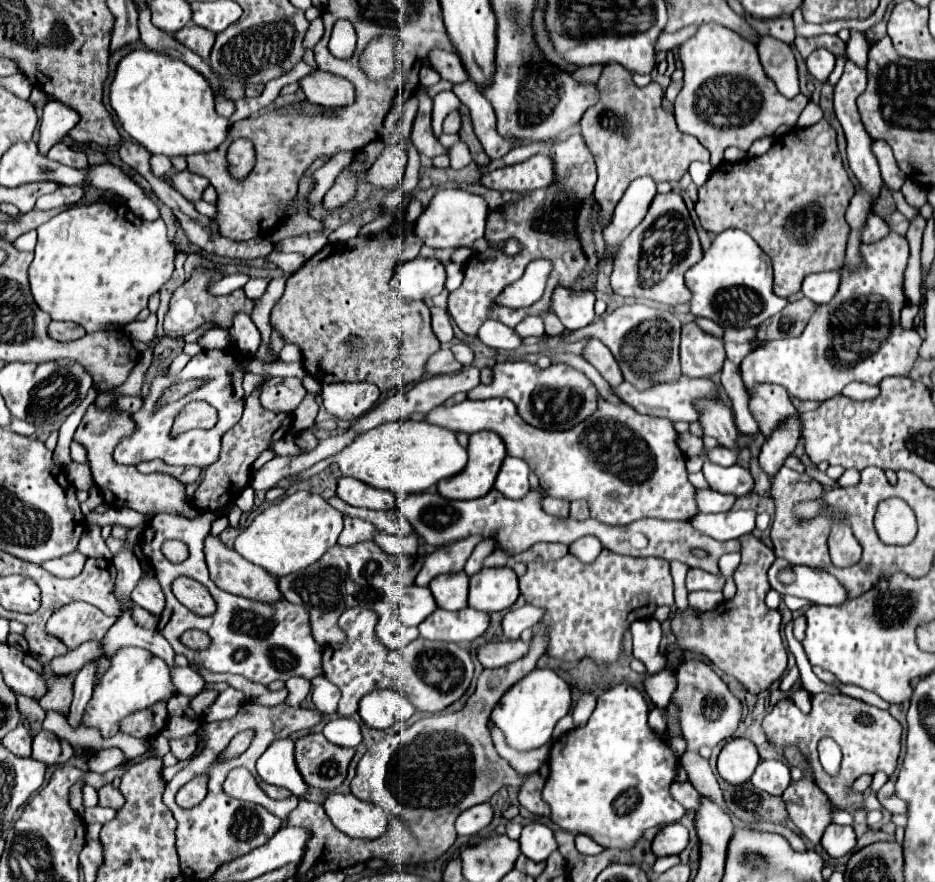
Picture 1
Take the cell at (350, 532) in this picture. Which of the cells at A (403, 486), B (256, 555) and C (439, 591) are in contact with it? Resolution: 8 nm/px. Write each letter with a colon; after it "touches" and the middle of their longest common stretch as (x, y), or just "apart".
A: apart
B: touches (341, 530)
C: apart

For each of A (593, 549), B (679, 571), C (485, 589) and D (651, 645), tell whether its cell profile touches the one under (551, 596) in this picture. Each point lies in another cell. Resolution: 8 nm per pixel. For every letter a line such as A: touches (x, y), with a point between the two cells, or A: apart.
A: touches (584, 561)
B: touches (671, 576)
C: touches (518, 585)
D: touches (639, 619)

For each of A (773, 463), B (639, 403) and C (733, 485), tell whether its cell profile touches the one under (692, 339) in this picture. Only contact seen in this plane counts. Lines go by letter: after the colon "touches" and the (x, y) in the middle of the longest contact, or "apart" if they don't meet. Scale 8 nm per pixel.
A: apart
B: touches (696, 377)
C: apart

